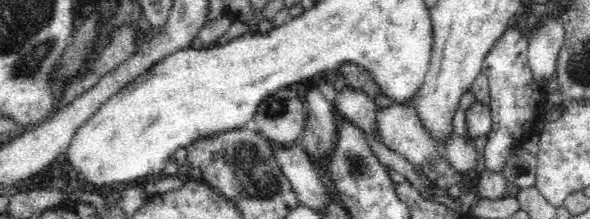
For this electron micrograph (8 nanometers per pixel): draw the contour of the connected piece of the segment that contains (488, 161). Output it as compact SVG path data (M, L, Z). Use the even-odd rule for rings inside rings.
M519 27L506 29L502 37L490 48L481 69L489 81L492 121L484 148L485 169L492 169L501 174L513 146L535 135L547 105L546 88L540 88L533 80L527 54L529 41L524 34L525 30Z

